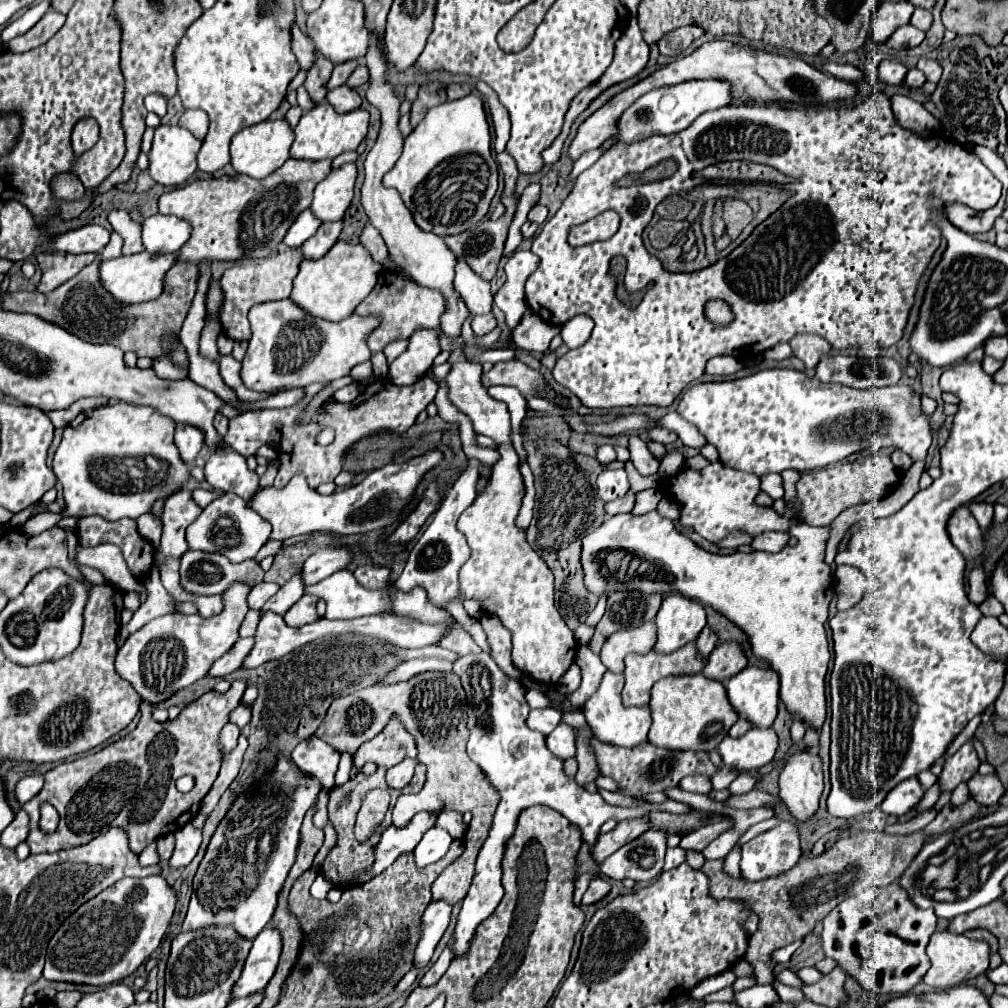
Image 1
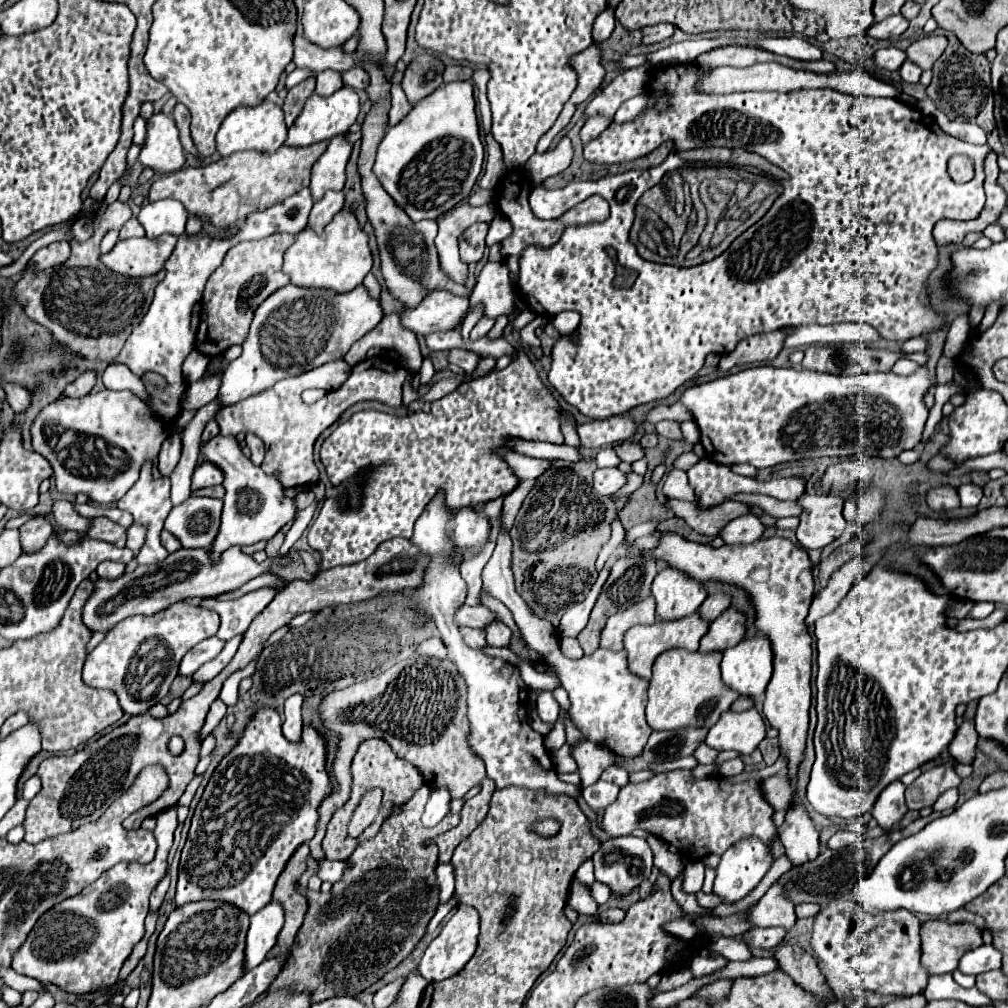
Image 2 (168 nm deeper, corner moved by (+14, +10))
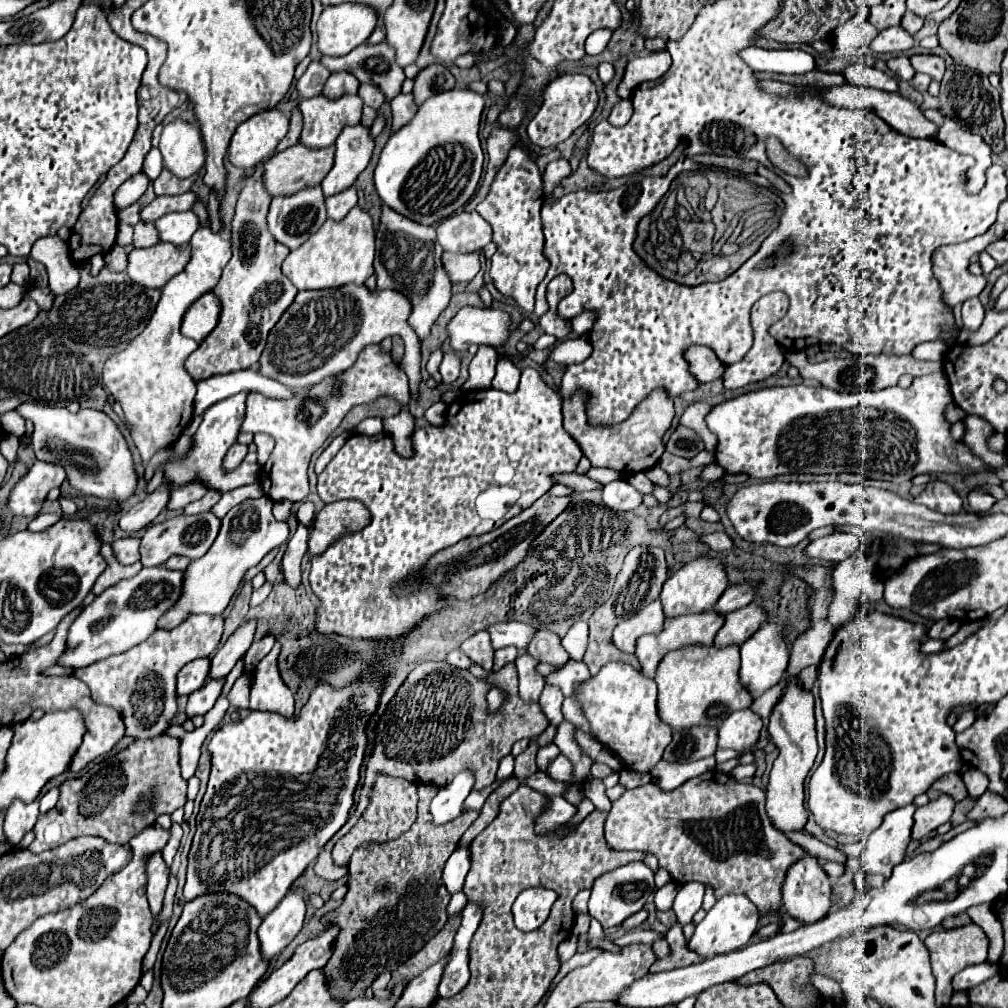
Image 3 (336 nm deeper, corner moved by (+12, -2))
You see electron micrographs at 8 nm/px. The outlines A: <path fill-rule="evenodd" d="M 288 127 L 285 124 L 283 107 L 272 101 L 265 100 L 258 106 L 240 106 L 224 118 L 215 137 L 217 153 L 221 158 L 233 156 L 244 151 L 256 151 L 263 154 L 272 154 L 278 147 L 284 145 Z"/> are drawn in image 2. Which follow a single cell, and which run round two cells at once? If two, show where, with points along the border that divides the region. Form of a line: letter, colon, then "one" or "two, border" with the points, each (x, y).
A: one

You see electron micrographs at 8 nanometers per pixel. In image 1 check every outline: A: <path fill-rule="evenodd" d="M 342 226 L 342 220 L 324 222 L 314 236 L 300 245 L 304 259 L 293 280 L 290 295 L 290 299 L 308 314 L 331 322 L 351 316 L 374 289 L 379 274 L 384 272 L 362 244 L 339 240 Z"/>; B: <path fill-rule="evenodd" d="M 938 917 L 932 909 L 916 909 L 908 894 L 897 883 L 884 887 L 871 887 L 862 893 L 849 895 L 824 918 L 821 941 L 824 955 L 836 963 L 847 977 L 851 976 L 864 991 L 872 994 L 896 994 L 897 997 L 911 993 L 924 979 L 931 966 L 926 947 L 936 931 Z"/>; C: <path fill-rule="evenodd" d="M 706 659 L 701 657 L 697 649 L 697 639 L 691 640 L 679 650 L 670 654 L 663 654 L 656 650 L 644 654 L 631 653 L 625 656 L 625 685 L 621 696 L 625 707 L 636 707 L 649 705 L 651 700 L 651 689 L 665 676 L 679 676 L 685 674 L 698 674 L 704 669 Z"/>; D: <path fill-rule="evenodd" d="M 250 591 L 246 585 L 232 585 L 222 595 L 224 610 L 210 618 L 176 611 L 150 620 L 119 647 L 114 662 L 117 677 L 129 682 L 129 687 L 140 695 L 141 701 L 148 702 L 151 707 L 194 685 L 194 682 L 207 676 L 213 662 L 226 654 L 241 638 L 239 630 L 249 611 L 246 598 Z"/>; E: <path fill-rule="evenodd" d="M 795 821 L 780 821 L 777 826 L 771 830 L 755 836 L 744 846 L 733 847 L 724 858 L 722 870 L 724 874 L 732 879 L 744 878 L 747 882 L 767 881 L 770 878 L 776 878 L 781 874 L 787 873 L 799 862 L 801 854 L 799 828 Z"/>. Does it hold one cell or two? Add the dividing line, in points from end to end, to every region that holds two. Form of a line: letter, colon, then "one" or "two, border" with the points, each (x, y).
A: two, border (338, 238), (323, 255), (316, 259), (304, 259)
B: one
C: one
D: one
E: two, border (741, 847), (738, 862), (739, 874), (741, 876)

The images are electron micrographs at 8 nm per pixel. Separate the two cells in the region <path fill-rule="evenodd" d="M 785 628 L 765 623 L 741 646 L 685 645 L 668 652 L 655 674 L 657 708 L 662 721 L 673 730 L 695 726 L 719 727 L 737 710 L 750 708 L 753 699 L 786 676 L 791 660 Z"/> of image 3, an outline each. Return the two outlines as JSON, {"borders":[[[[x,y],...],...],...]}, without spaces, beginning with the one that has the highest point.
{"borders":[[[[765,623],[761,628],[739,646],[741,652],[741,668],[739,676],[741,684],[749,690],[752,697],[762,695],[778,684],[786,676],[788,663],[791,660],[790,646],[786,643],[785,628],[779,623]]],[[[685,645],[679,650],[671,650],[662,658],[653,679],[657,684],[658,715],[673,730],[695,726],[719,727],[732,712],[748,709],[753,703],[752,694],[741,684],[740,668],[741,652],[738,645],[724,648],[715,645]]]]}

